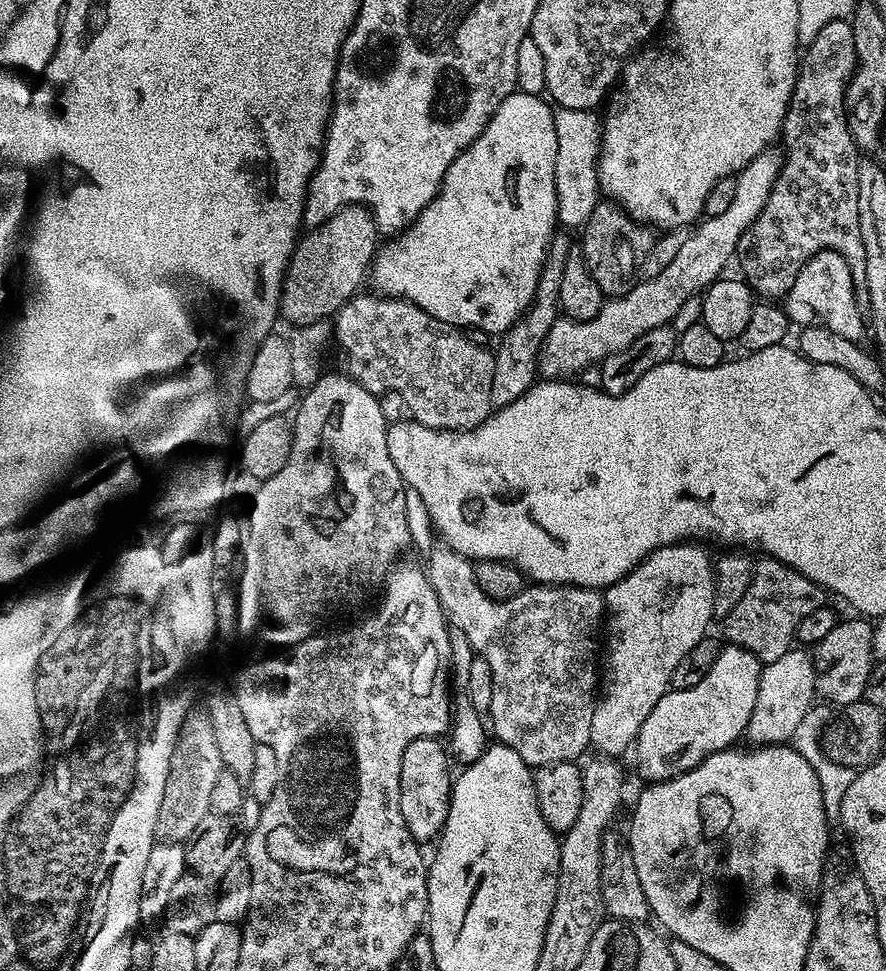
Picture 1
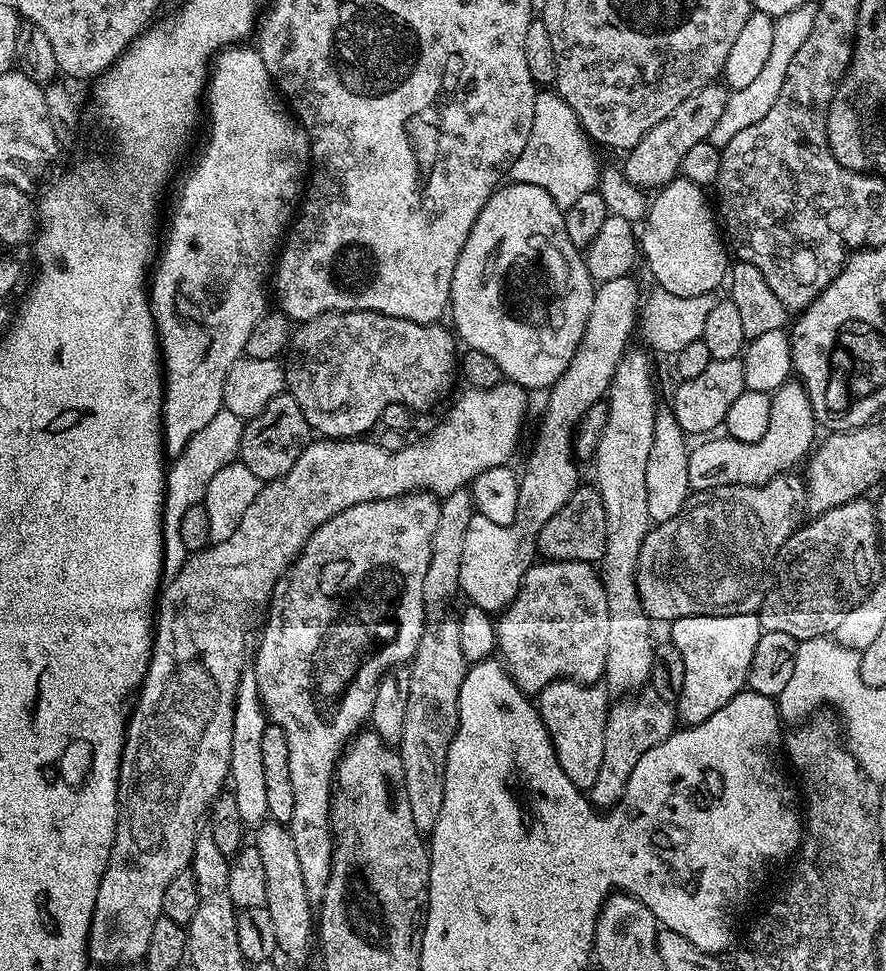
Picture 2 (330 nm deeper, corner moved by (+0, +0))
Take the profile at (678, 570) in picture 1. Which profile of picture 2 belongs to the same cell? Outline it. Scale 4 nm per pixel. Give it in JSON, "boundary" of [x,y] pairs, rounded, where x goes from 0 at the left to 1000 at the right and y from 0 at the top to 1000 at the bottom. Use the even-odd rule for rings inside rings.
{"boundary":[[[888,393],[870,405],[869,439],[865,447],[850,457],[833,457],[808,451],[795,451],[782,460],[778,468],[778,501],[787,507],[800,507],[810,501],[825,498],[862,498],[866,494],[888,487],[896,478],[918,464],[922,456],[923,438],[921,427],[912,413],[907,396],[902,393]]]}

